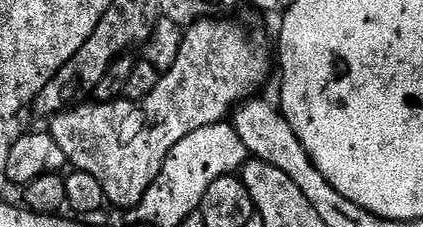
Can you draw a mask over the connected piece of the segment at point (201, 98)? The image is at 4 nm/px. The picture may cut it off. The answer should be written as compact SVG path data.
M230 18L199 20L197 24L189 25L185 29L185 32L186 37L183 38L182 45L178 48L178 57L171 62L170 69L167 72L165 69L159 75L156 90L152 90L152 94L148 94L148 98L133 102L125 98L119 98L117 100L110 100L106 104L82 102L73 108L67 108L66 111L49 121L49 134L52 138L56 138L56 146L60 146L60 150L64 150L67 161L71 165L74 164L73 167L77 171L84 174L92 174L92 178L96 178L96 182L100 182L100 187L104 190L107 205L113 206L115 209L125 210L136 207L140 202L140 198L144 198L144 194L148 194L148 186L152 186L152 182L156 182L156 174L160 174L160 170L164 166L164 158L168 158L172 146L176 146L176 142L180 142L180 138L188 138L188 134L192 134L192 130L200 130L200 126L212 126L213 124L223 123L239 104L244 104L247 100L257 97L259 95L258 87L270 76L270 64L272 68L271 49L269 52L260 41L253 40L240 25L233 24Z

